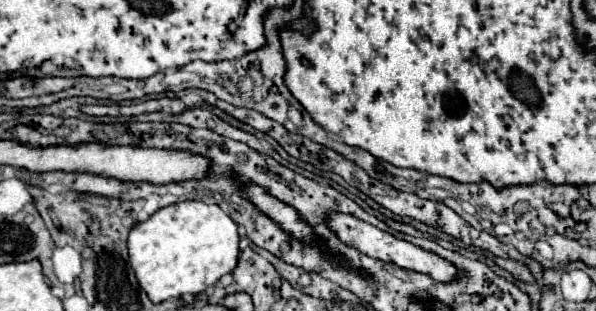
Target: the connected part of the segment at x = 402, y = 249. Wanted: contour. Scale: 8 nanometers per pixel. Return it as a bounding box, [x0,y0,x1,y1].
[326,213,454,281]

